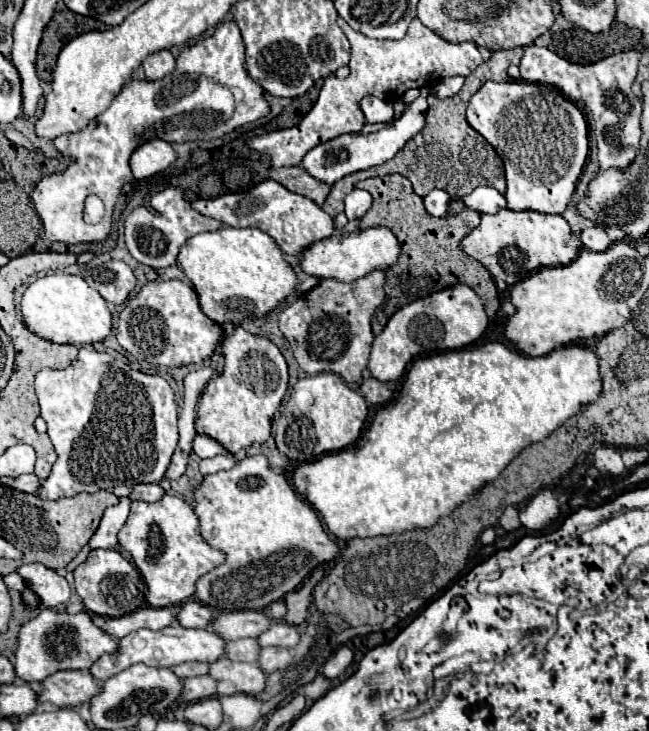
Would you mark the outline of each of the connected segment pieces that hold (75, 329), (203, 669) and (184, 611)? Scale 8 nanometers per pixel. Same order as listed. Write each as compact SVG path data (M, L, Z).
M55 272L35 280L23 294L21 310L23 322L31 332L57 344L95 344L111 334L111 310L107 302L81 276Z
M187 662L187 664L179 664L173 668L173 672L181 678L193 678L193 676L201 676L209 672L209 664L207 662Z
M185 602L179 608L177 620L185 628L209 628L213 622L213 610L201 602Z

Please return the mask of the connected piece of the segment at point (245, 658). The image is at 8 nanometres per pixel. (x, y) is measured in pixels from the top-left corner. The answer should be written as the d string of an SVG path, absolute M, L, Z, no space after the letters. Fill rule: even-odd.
M233 640L227 644L227 658L229 660L241 660L241 662L257 662L257 656L261 652L261 646L257 640Z

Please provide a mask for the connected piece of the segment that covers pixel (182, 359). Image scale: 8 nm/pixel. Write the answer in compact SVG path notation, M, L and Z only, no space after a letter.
M161 280L143 286L123 308L117 328L119 344L133 358L167 368L203 364L221 346L221 338L221 324L203 314L195 290L181 280Z

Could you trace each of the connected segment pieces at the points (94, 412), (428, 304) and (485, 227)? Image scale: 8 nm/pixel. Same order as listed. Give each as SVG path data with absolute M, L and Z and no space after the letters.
M93 346L79 350L77 360L65 370L41 370L35 378L35 392L41 404L41 418L47 422L47 434L55 446L57 462L37 494L43 500L71 498L81 492L113 490L117 484L133 488L143 482L161 482L165 478L173 450L177 448L177 402L173 388L161 376L149 376L133 370L123 356L97 352Z
M465 284L435 292L427 298L411 302L405 308L399 308L383 332L375 338L369 358L369 372L381 382L397 382L413 356L431 350L457 350L475 342L489 326L487 312L479 296Z
M501 210L493 216L483 214L479 228L473 228L461 242L463 250L479 260L495 280L505 282L507 286L515 286L525 280L539 268L567 266L577 258L577 248L567 246L567 238L571 236L571 228L563 216L551 216L541 212L513 212Z

